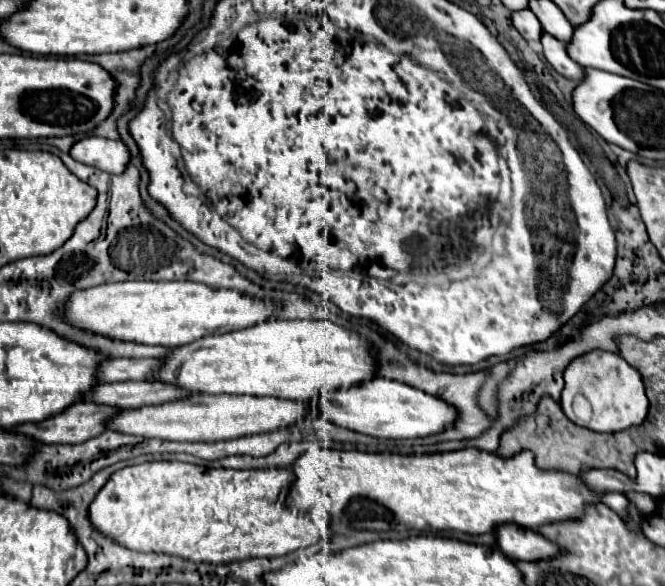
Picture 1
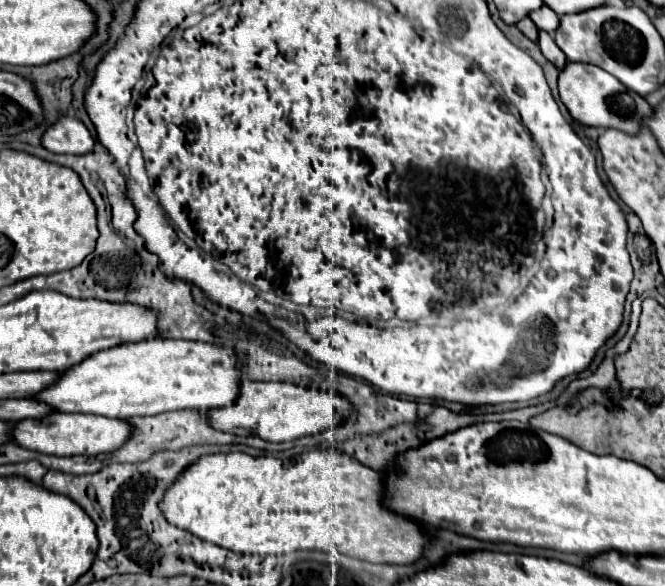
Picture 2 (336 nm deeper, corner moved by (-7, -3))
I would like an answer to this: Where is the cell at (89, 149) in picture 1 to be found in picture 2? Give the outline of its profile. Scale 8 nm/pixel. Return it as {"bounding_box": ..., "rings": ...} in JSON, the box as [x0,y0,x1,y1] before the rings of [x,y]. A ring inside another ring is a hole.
{"bounding_box":[41,115,93,155],"rings":[[[61,115],[53,123],[53,127],[49,127],[43,133],[41,145],[51,153],[81,155],[81,153],[93,151],[93,137],[81,119],[71,117],[71,115]]]}

